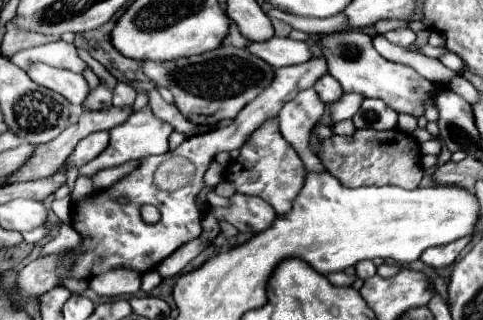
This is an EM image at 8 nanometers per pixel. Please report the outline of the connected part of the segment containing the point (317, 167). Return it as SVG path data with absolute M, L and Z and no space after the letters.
M311 87L289 101L277 117L281 125L281 135L289 141L289 145L293 145L309 171L325 171L321 159L309 151L309 133L319 123L323 111L325 103L317 99L317 91Z

